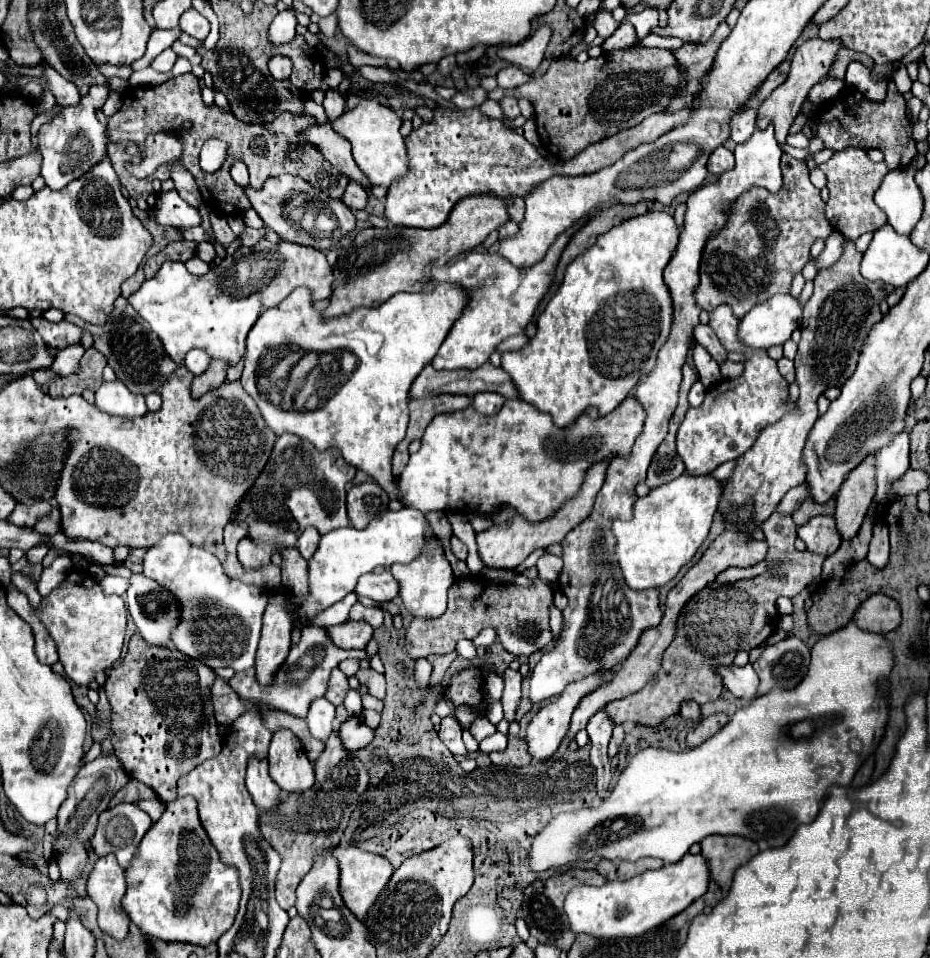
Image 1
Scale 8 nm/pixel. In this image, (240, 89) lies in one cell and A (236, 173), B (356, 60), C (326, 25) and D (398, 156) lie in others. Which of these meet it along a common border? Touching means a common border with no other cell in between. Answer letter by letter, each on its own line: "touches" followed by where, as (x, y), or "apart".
A: apart
B: apart
C: apart
D: touches (304, 107)

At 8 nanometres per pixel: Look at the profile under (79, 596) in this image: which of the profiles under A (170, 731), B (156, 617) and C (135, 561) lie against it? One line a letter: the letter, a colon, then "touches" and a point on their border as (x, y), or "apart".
A: touches (79, 684)
B: touches (126, 606)
C: apart

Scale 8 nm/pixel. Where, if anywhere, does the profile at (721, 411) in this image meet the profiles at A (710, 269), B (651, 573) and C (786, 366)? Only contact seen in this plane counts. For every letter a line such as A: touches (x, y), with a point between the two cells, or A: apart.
A: touches (729, 309)
B: touches (698, 475)
C: touches (781, 374)

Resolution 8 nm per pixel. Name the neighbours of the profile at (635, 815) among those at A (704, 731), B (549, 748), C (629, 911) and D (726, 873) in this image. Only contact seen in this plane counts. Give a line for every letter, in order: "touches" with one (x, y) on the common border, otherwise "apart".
A: touches (711, 736)
B: apart
C: touches (676, 862)
D: touches (730, 834)

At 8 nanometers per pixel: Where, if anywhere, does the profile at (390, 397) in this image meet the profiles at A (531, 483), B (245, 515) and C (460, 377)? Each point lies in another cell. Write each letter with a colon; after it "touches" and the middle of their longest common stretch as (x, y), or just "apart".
A: touches (399, 488)
B: touches (321, 449)
C: touches (414, 379)

